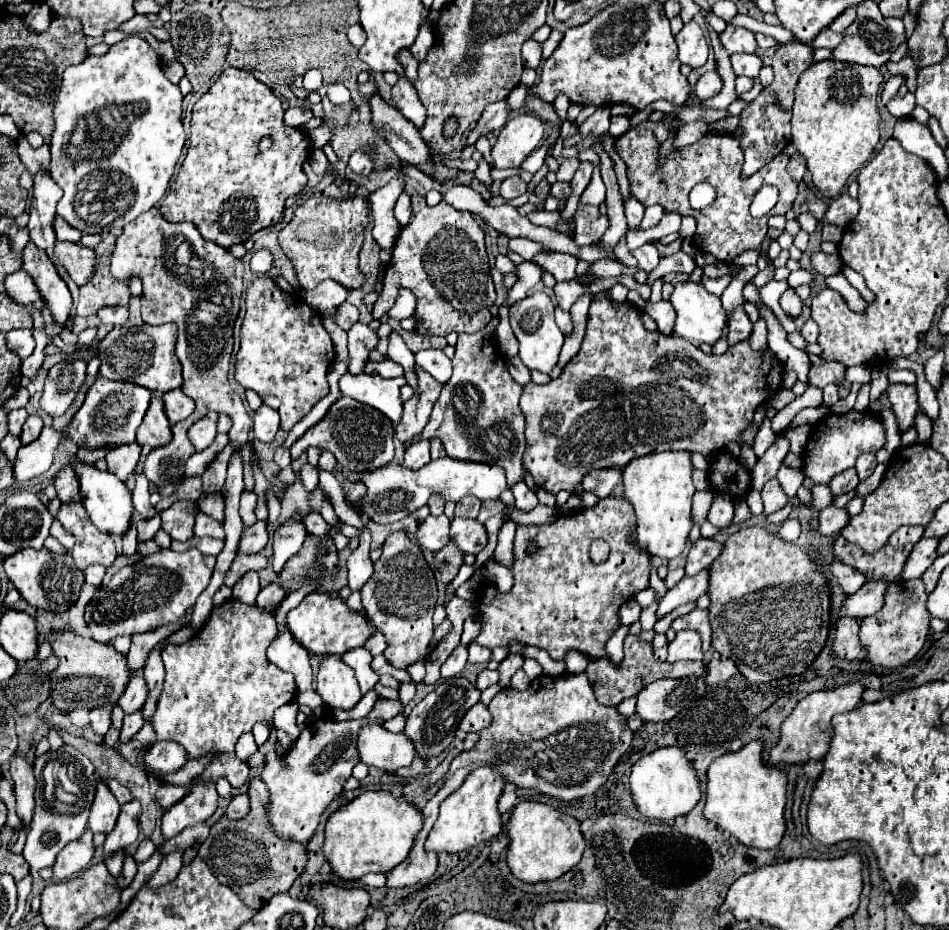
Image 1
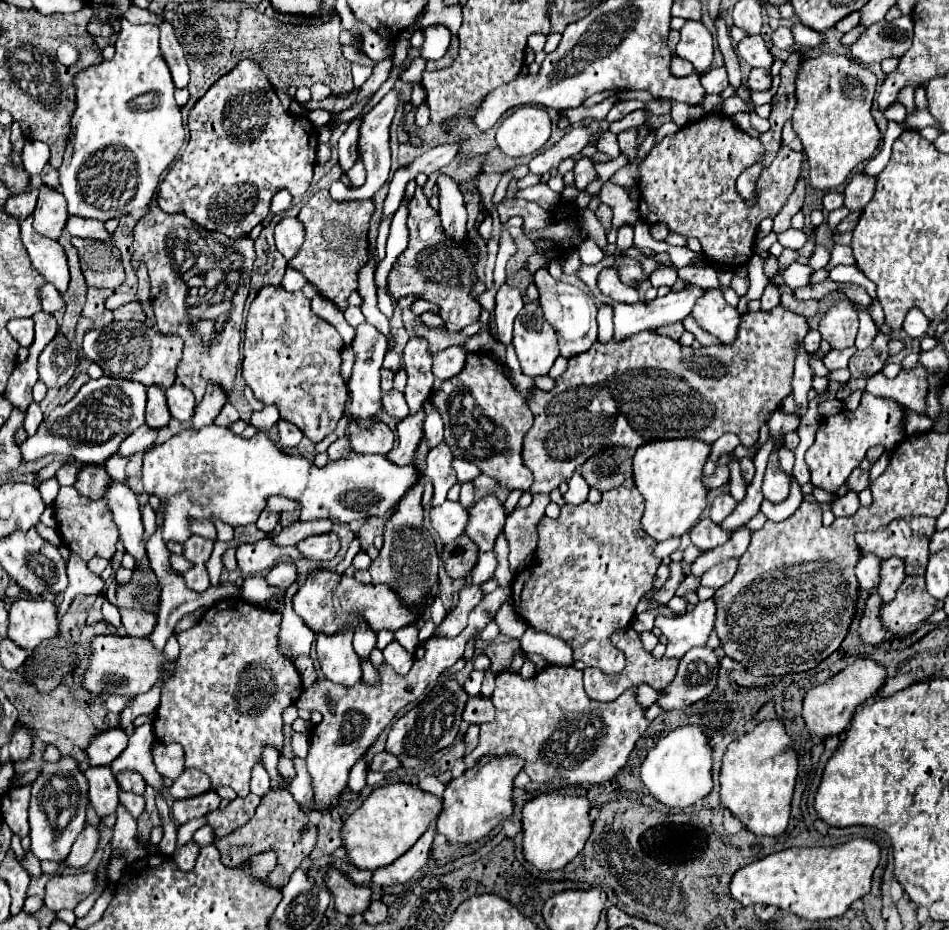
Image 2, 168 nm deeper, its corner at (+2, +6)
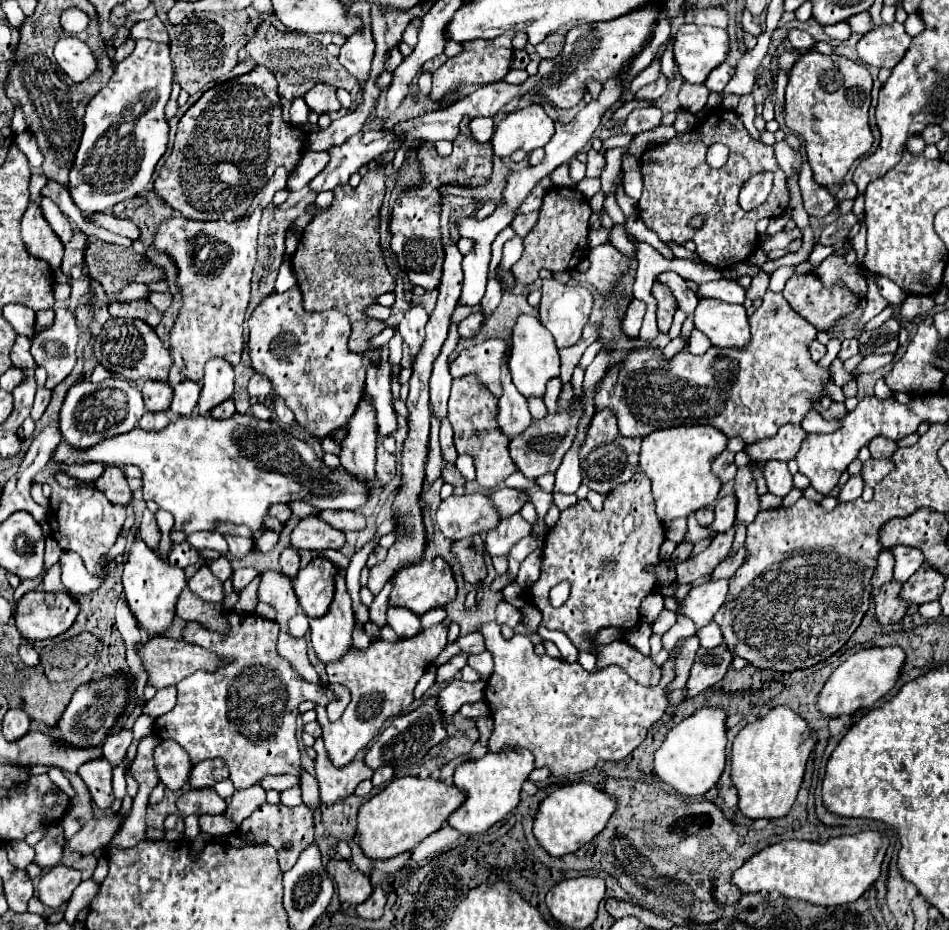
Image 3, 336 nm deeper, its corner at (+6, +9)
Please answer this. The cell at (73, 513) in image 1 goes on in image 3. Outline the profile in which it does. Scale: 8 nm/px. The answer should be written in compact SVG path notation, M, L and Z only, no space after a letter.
M52 477L48 479L48 483L52 485L52 495L50 495L50 507L48 507L46 521L50 525L52 537L58 541L58 545L64 551L78 553L86 569L92 575L98 575L102 571L100 559L116 543L116 537L124 525L124 519L126 519L124 507L110 503L98 489L90 485L78 485L72 489L64 489Z

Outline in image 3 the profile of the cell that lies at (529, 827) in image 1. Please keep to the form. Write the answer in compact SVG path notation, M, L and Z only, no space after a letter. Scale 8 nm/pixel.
M576 783L576 785L566 785L556 791L552 791L540 805L538 813L534 817L534 837L538 845L552 857L562 857L568 853L578 851L582 845L592 841L596 837L608 817L614 813L616 805L612 797L608 797L604 791L596 789L590 783Z

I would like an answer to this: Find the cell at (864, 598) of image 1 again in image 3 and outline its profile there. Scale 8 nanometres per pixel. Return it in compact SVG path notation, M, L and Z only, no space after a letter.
M894 547L892 549L894 553L894 581L898 583L906 583L910 579L910 575L914 575L920 565L924 563L924 557L918 549L912 549L912 547Z

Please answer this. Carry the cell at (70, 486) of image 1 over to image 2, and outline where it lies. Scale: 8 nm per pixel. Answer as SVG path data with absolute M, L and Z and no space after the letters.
M90 464L90 466L84 466L80 470L74 486L82 496L98 500L98 498L104 498L104 488L110 482L112 482L112 478L104 470L104 464Z

